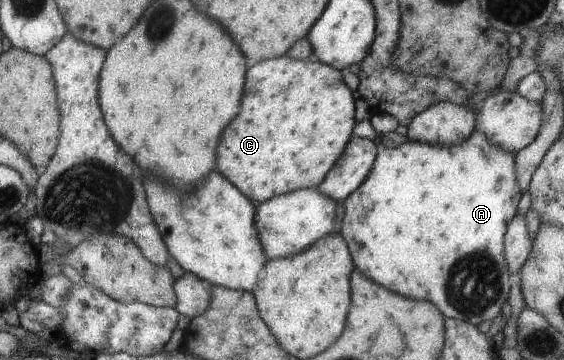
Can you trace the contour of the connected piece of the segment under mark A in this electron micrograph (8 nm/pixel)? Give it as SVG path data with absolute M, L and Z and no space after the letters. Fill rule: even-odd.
M475 128L470 131L470 134L458 144L451 144L450 146L429 145L419 142L403 142L396 148L379 147L377 155L375 156L373 165L370 167L366 178L361 182L361 185L351 191L351 193L344 199L343 218L340 224L339 233L349 247L351 253L351 261L353 265L367 277L373 279L375 283L383 285L385 289L393 291L411 299L425 299L431 301L441 315L451 317L454 320L467 322L477 326L481 321L489 319L490 321L501 312L501 306L505 302L507 293L509 291L509 281L507 280L510 271L506 266L504 260L504 233L509 221L516 214L517 202L519 201L520 191L517 187L515 175L516 153L514 151L505 151L502 147L494 146L485 137L485 134L479 129Z

